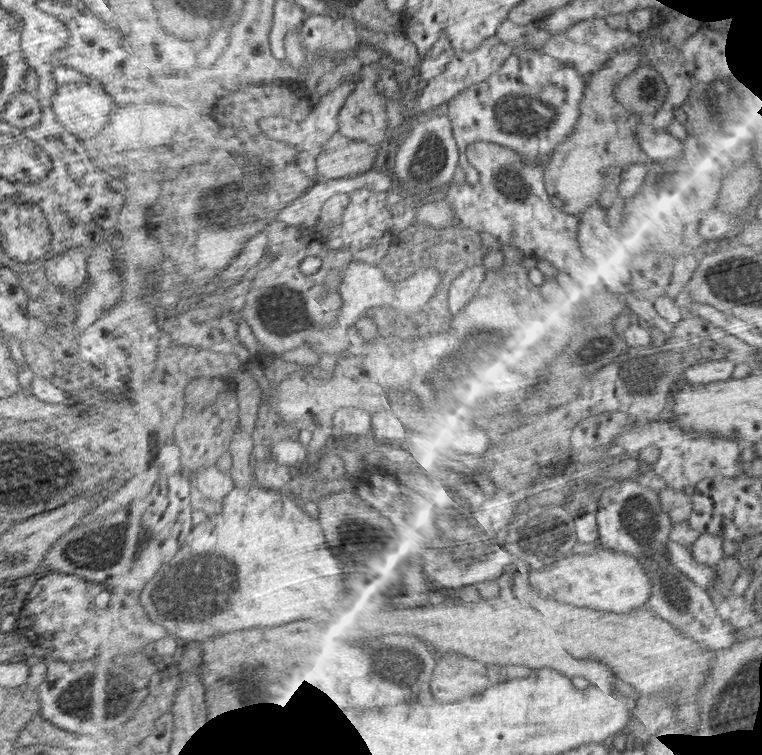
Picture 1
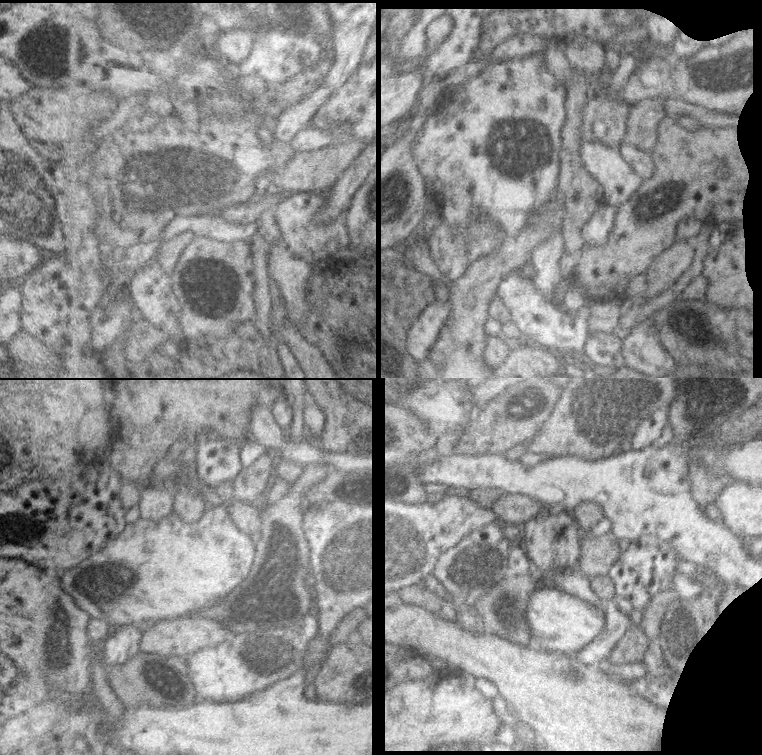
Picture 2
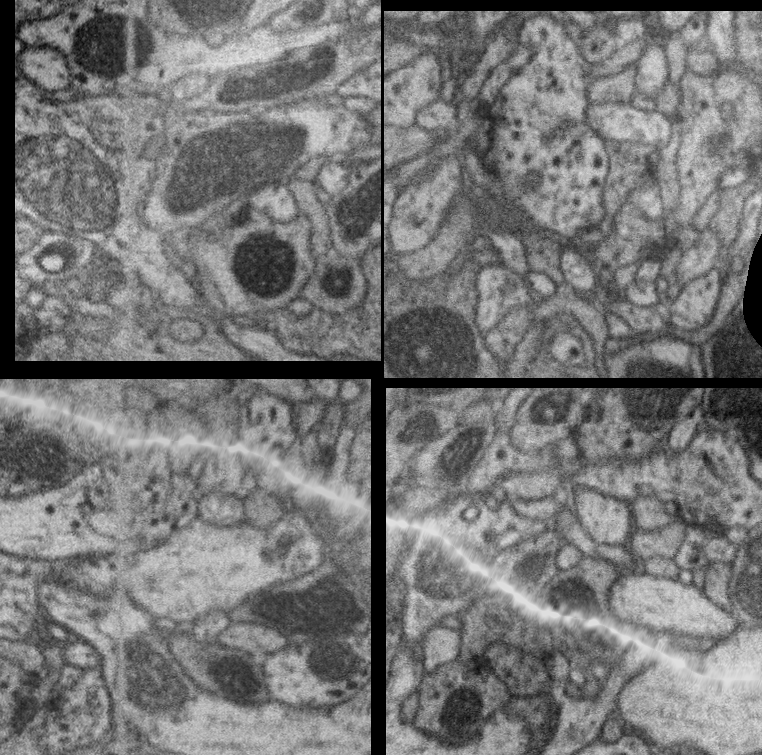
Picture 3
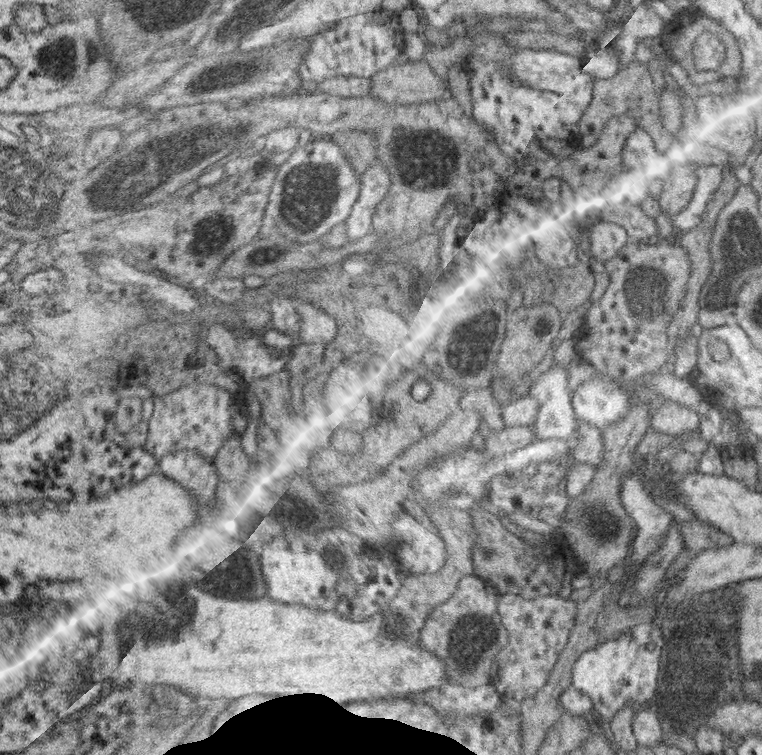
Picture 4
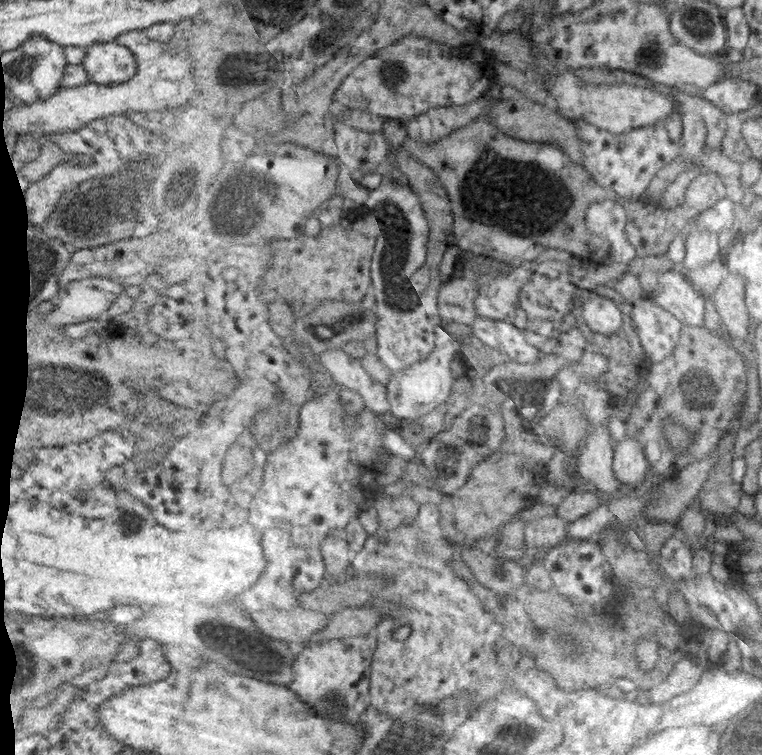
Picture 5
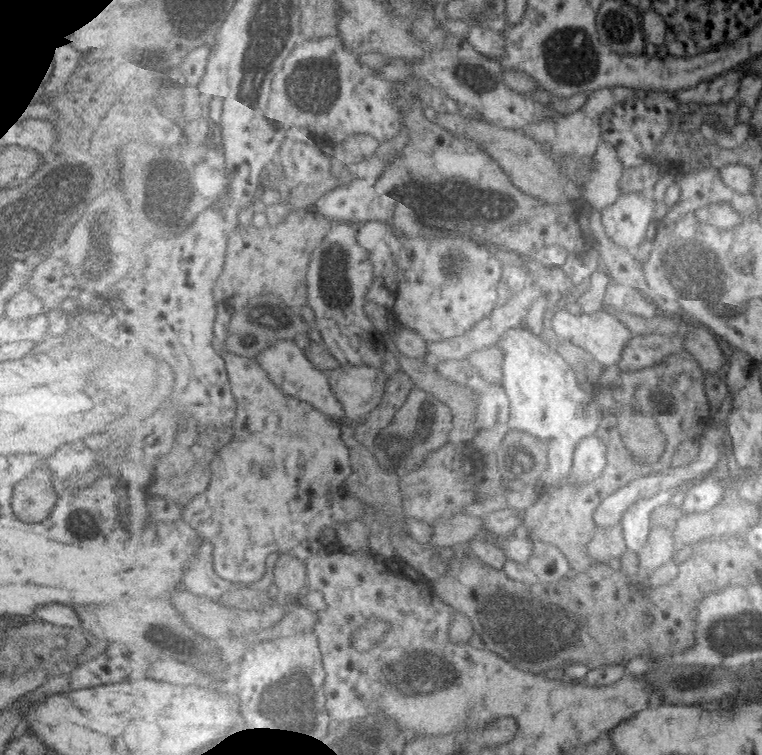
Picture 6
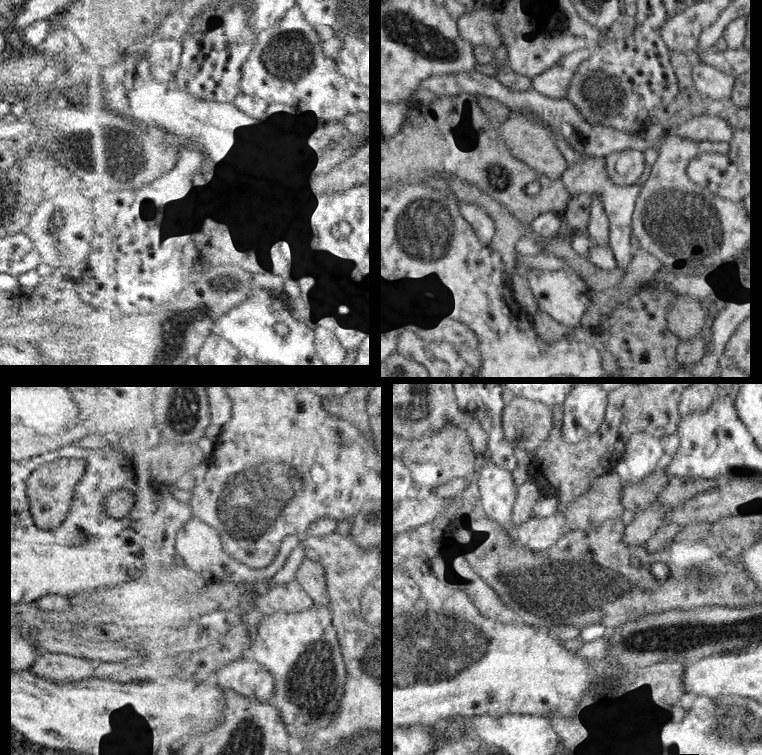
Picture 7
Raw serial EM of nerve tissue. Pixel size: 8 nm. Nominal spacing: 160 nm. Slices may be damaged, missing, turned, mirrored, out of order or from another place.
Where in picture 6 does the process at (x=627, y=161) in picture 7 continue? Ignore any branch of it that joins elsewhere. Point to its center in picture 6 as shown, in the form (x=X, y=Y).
(x=627, y=222)

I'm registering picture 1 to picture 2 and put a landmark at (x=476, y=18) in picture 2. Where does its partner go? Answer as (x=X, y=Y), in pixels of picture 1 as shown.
(x=476, y=12)

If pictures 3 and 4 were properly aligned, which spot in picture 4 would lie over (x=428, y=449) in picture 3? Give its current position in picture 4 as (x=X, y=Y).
(x=426, y=365)

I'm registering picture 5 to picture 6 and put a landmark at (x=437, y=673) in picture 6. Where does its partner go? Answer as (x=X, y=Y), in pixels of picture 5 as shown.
(x=482, y=680)

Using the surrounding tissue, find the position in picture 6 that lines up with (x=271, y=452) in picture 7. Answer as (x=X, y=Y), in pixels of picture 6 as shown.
(x=265, y=465)

